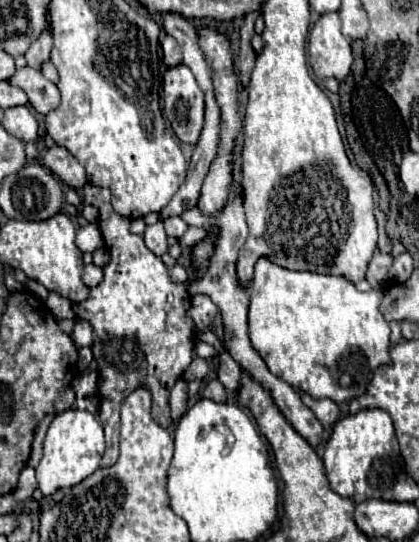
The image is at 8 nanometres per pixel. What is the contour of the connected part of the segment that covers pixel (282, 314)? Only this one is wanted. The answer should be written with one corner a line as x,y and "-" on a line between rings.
261,257
255,265
255,277
249,297
249,339
253,349
267,363
269,371
291,387
309,393
313,399
329,397
335,403
355,399
365,393
373,371
389,363
389,323
379,311
383,293
377,289
363,293
351,281
337,275
321,275
311,271
289,271

